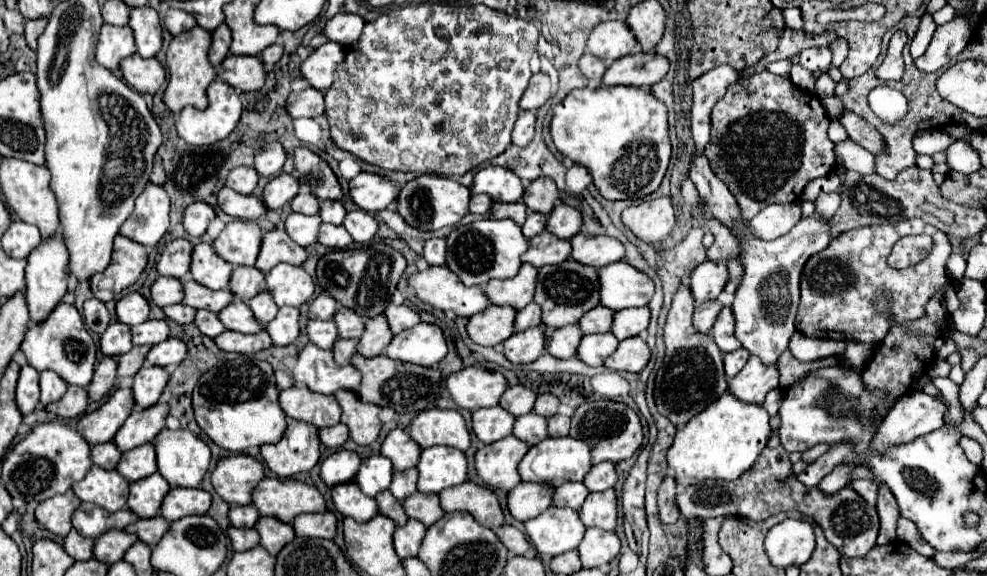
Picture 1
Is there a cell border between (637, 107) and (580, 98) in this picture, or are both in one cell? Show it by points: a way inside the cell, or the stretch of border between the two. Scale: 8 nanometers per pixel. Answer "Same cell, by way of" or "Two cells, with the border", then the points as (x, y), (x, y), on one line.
Same cell, by way of (609, 104)

